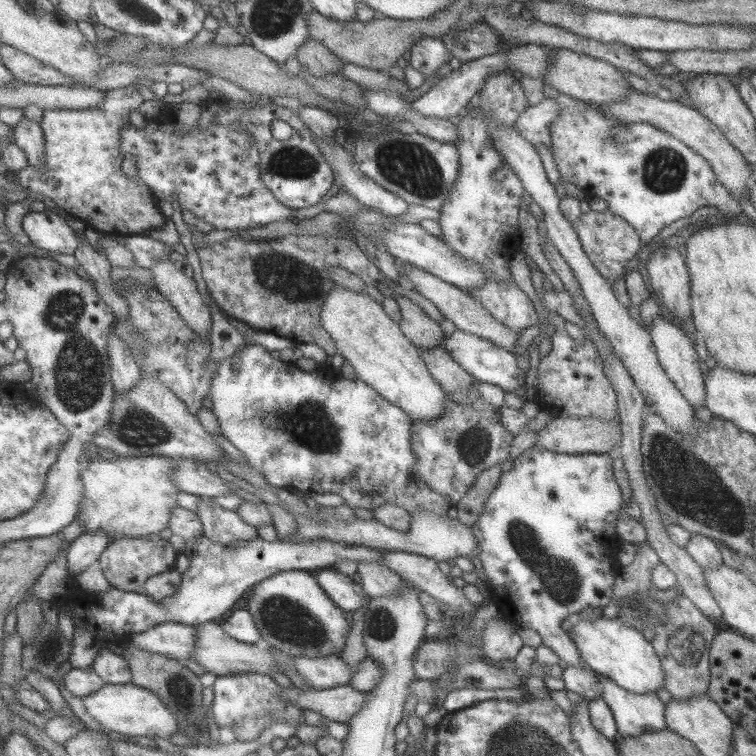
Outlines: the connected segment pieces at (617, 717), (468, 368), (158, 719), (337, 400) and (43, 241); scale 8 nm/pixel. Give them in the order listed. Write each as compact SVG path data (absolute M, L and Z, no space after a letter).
M599 675L599 686L603 690L601 698L616 723L617 739L666 728L664 705L655 692L627 691L603 675Z
M455 329L451 335L443 337L441 347L451 356L451 359L471 377L477 381L495 384L501 390L514 392L525 384L525 375L517 367L516 356L509 353L493 343L468 332Z
M133 682L129 684L105 683L105 686L92 696L85 696L78 707L85 709L89 716L107 732L113 731L129 737L147 737L151 740L157 737L169 740L173 734L180 733L177 718L165 702L149 688L143 688Z
M246 344L240 351L236 352L231 357L225 358L221 363L216 364L217 374L212 379L211 390L208 398L212 401L212 412L215 414L224 436L239 449L246 459L246 465L254 468L264 475L268 487L281 486L289 487L294 491L317 492L319 494L327 494L327 492L336 493L340 495L345 505L364 508L368 511L373 511L375 508L383 504L395 504L403 508L409 514L415 510L418 512L431 511L438 515L445 515L451 506L449 502L441 497L441 494L433 492L425 482L421 482L421 478L417 480L413 475L415 472L415 463L417 463L417 456L415 456L414 449L411 448L411 426L413 420L407 415L402 408L375 392L374 388L365 384L362 380L351 380L343 377L340 370L335 370L333 366L328 363L321 365L313 372L305 372L297 365L283 362L279 358L275 358L271 352L261 346L260 344Z
M31 211L25 216L23 228L31 243L45 251L74 255L82 246L78 232L59 214Z

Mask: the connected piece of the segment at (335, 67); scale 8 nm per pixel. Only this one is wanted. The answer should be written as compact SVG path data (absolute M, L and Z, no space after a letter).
M309 38L305 46L299 49L297 58L309 74L317 77L342 73L345 67L345 61L317 39Z

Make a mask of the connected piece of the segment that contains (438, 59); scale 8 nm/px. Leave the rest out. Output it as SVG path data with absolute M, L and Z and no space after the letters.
M425 36L425 38L419 38L410 45L408 51L409 65L425 77L433 74L451 58L440 37Z

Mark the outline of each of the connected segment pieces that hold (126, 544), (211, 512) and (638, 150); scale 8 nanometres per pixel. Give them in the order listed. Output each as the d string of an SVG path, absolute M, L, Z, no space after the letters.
M157 533L141 536L141 538L114 539L109 543L109 547L105 549L99 561L112 586L129 592L141 592L152 576L175 570L178 555L169 539L165 540Z
M200 497L195 512L203 520L204 535L217 543L229 545L259 539L256 526L243 520L237 511L217 506L211 497Z
M547 84L542 91L545 99L559 103L559 116L549 126L549 137L550 151L562 181L575 184L585 197L598 196L605 200L607 209L627 221L642 244L650 243L663 228L676 220L689 217L702 206L715 206L718 216L724 220L743 214L739 203L717 181L707 161L671 134L647 122L623 122L609 114L601 114L591 105L571 99Z

